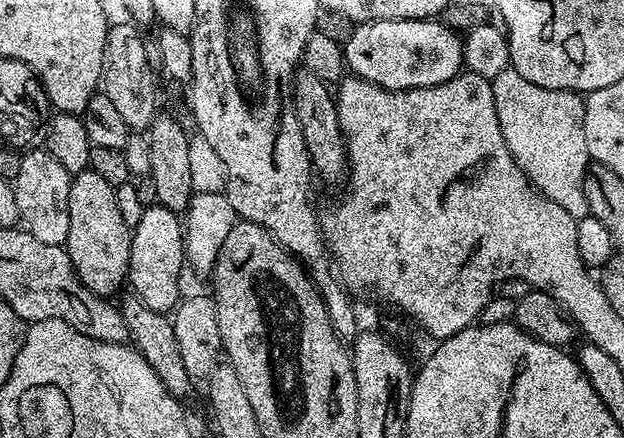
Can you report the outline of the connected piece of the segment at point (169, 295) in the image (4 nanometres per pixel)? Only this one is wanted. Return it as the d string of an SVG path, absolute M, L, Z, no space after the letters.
M159 202L145 207L142 218L138 218L138 226L131 229L127 283L130 288L132 284L131 291L142 303L150 306L150 310L171 313L182 299L180 271L186 268L184 230L181 217L169 208L163 208Z

